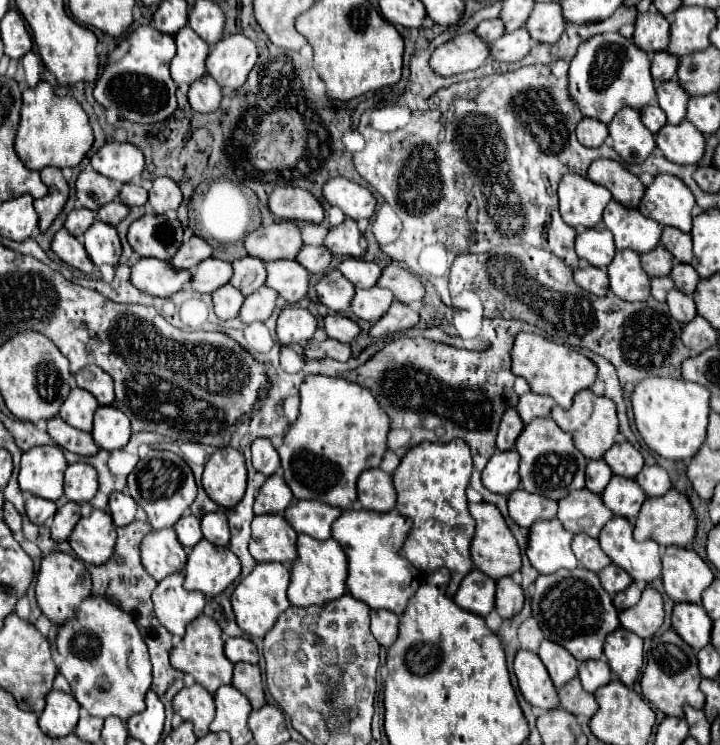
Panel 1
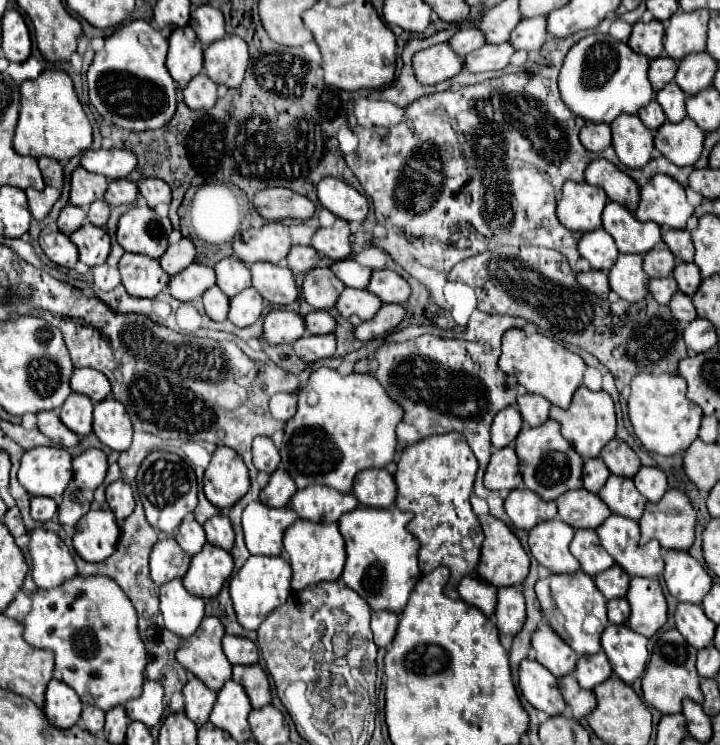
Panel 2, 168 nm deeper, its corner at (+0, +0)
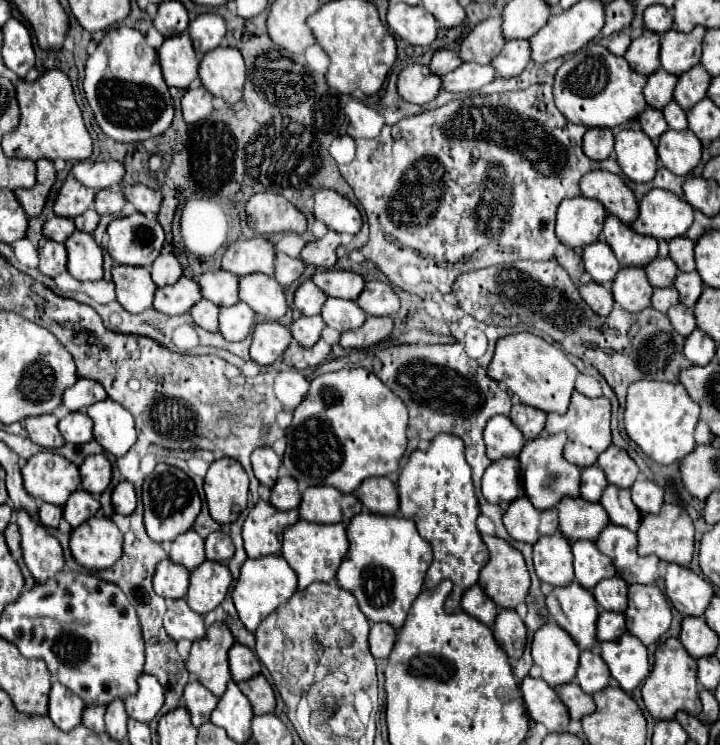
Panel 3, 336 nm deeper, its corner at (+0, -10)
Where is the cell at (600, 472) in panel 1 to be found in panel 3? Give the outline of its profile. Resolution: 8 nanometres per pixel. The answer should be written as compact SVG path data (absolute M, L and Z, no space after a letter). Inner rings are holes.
M590 465L590 467L584 467L582 469L582 487L580 487L580 495L584 499L590 499L590 501L600 501L600 495L602 491L606 489L608 481L606 481L606 475L602 473L602 469L598 465Z

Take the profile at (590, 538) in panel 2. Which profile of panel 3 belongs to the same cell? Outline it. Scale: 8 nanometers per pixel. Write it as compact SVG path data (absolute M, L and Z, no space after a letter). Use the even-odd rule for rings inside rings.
M584 539L572 543L572 555L574 555L576 581L588 591L592 591L598 581L616 575L616 569L610 563L610 559L602 555L594 543L586 543Z

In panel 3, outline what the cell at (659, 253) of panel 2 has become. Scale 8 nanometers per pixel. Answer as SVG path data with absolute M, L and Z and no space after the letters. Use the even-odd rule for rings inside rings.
M660 240L658 244L657 257L652 263L648 263L644 269L646 269L648 281L652 287L670 287L670 285L674 285L674 279L678 275L678 267L670 259L668 242Z

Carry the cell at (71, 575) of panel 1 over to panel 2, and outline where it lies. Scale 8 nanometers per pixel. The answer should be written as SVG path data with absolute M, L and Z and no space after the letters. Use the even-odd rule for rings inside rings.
M36 529L30 533L28 549L32 555L32 579L38 589L60 587L64 581L78 575L68 547L56 533Z

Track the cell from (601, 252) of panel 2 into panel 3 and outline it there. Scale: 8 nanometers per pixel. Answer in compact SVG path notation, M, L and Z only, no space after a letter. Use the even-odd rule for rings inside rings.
M596 241L584 247L582 259L584 259L586 273L592 277L592 281L600 285L608 285L620 269L620 263L616 261L614 253L610 251L610 245L604 241Z

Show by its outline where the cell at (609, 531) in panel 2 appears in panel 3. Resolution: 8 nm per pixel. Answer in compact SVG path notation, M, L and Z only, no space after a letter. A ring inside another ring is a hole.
M612 523L596 539L596 547L612 559L618 577L622 577L628 585L654 583L658 579L658 559L652 555L640 557L636 553L636 545L636 533Z

